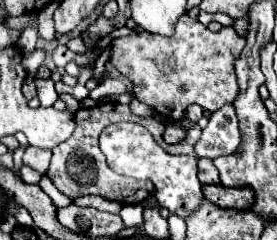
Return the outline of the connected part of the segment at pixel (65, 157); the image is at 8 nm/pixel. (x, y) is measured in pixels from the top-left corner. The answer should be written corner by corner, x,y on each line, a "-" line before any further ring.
101,102
97,104
95,108
81,108
75,112
75,122
77,122
77,128
75,132
71,134
69,140
65,140
63,144
55,146
53,148
53,158
51,158
51,166
49,166
49,172
47,176
51,178
51,182
67,196
71,198
77,198
77,196
103,196
105,200
115,200
119,204
141,204
143,200
147,200
151,194
153,194
153,184
149,180
135,180
135,178
127,178
127,176
119,176
115,172
111,172
111,168
107,166
105,162
105,156
101,154
99,150
99,144
97,144
97,138
99,138
99,132
111,124
111,122
139,122
143,124
145,128
153,128
153,136
157,140
157,144
163,148
163,150
169,150
171,154
189,154
189,156
195,156
195,142
199,142
201,138
201,128
195,126
187,132
187,140
181,142
181,144
167,144
163,140
163,132
165,132
165,124
161,124
159,120
155,118
141,118
141,116
135,116
127,104
119,104
119,102

